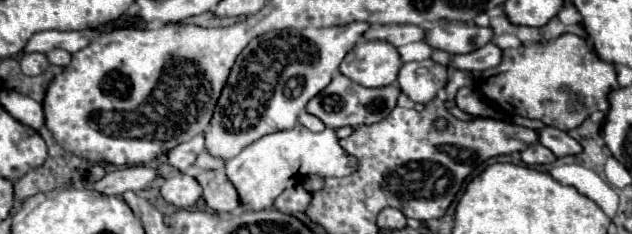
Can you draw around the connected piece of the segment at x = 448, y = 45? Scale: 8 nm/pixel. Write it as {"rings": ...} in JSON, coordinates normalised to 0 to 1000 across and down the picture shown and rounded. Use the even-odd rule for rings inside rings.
{"rings":[[[734,94],[690,103],[674,137],[674,179],[680,197],[703,214],[715,239],[756,214],[759,197],[769,197],[778,162],[782,162],[778,120],[763,120],[763,111],[734,103]]]}

